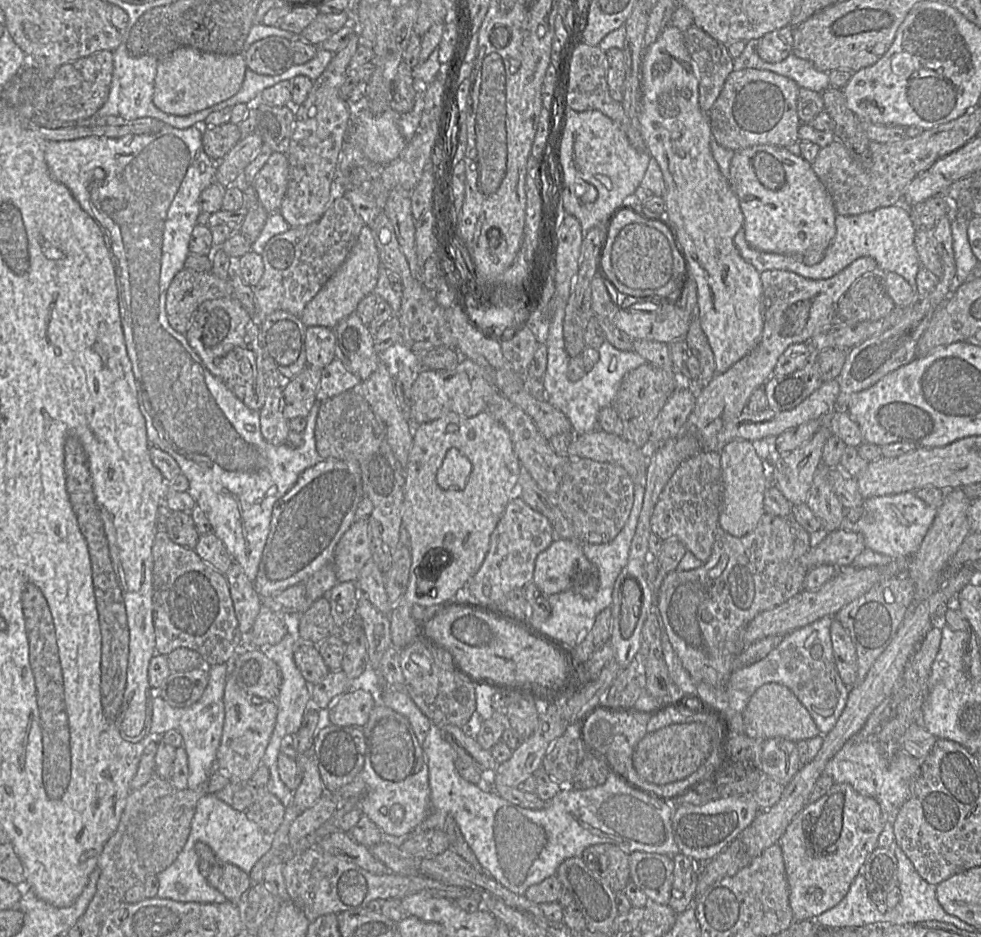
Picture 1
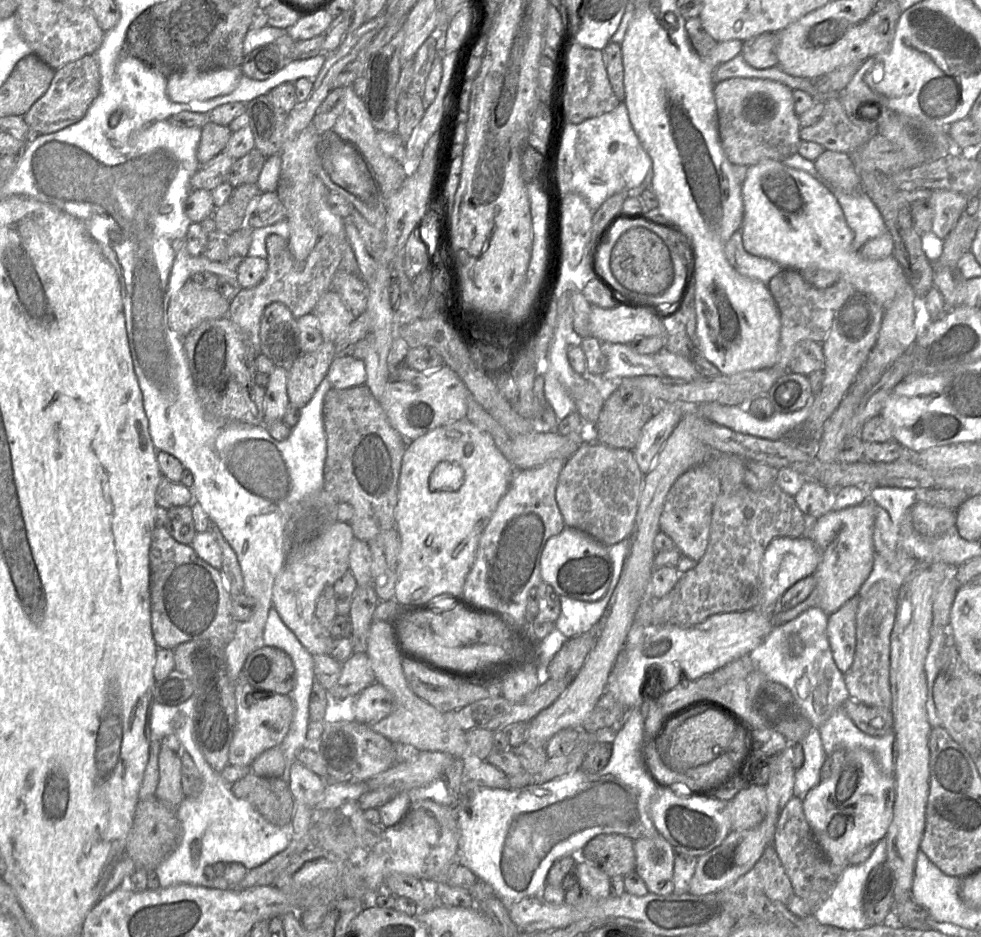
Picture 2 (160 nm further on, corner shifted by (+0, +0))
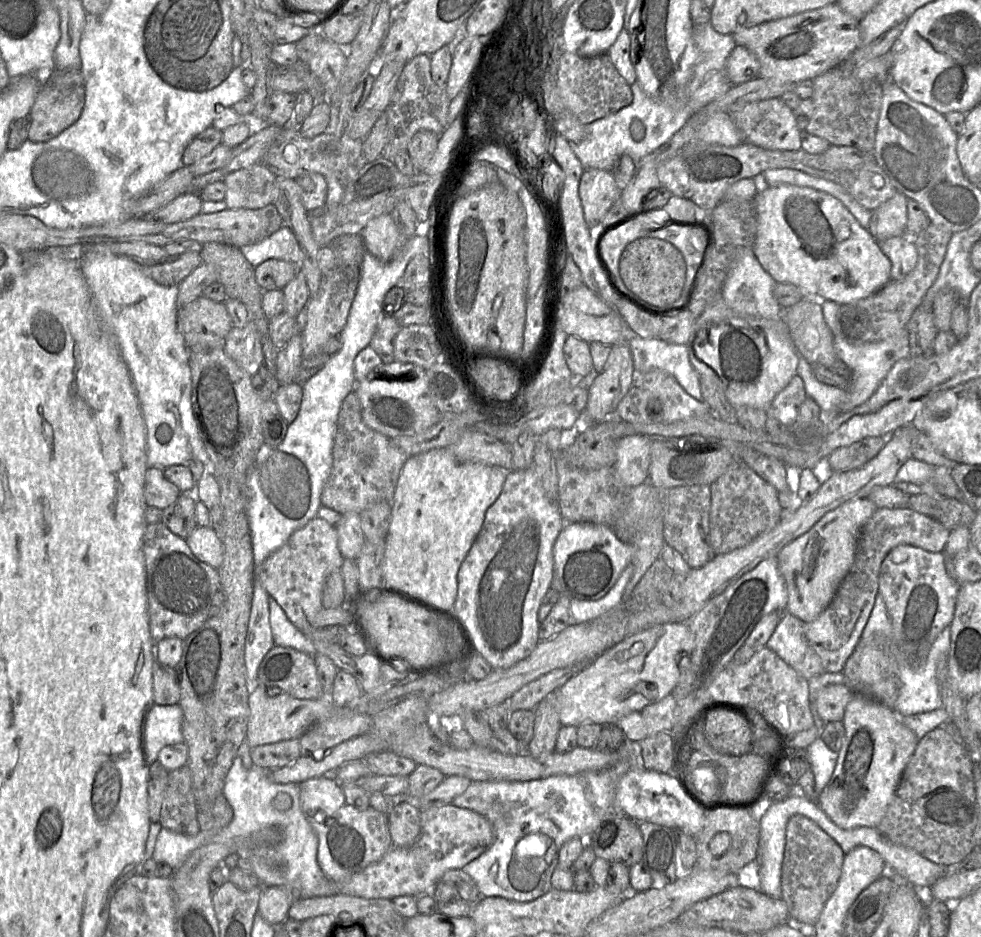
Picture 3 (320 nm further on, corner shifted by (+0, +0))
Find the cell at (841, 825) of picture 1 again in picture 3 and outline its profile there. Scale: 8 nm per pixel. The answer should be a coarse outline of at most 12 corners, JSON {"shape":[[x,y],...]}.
{"shape":[[855,693],[818,805],[841,828],[877,828],[918,738]]}

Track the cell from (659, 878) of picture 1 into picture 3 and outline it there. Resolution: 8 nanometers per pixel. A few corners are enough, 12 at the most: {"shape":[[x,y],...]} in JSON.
{"shape":[[638,822],[653,889],[677,880],[678,834]]}

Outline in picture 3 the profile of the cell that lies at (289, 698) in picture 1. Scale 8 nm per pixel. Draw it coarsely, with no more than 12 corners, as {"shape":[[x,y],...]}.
{"shape":[[269,594],[275,646],[314,657],[311,641],[288,619]]}

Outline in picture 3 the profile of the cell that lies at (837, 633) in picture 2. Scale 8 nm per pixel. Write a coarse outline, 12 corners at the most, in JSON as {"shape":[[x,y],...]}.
{"shape":[[910,508],[862,528],[831,603],[805,625],[826,672],[842,672],[899,545],[943,552],[950,530]]}

